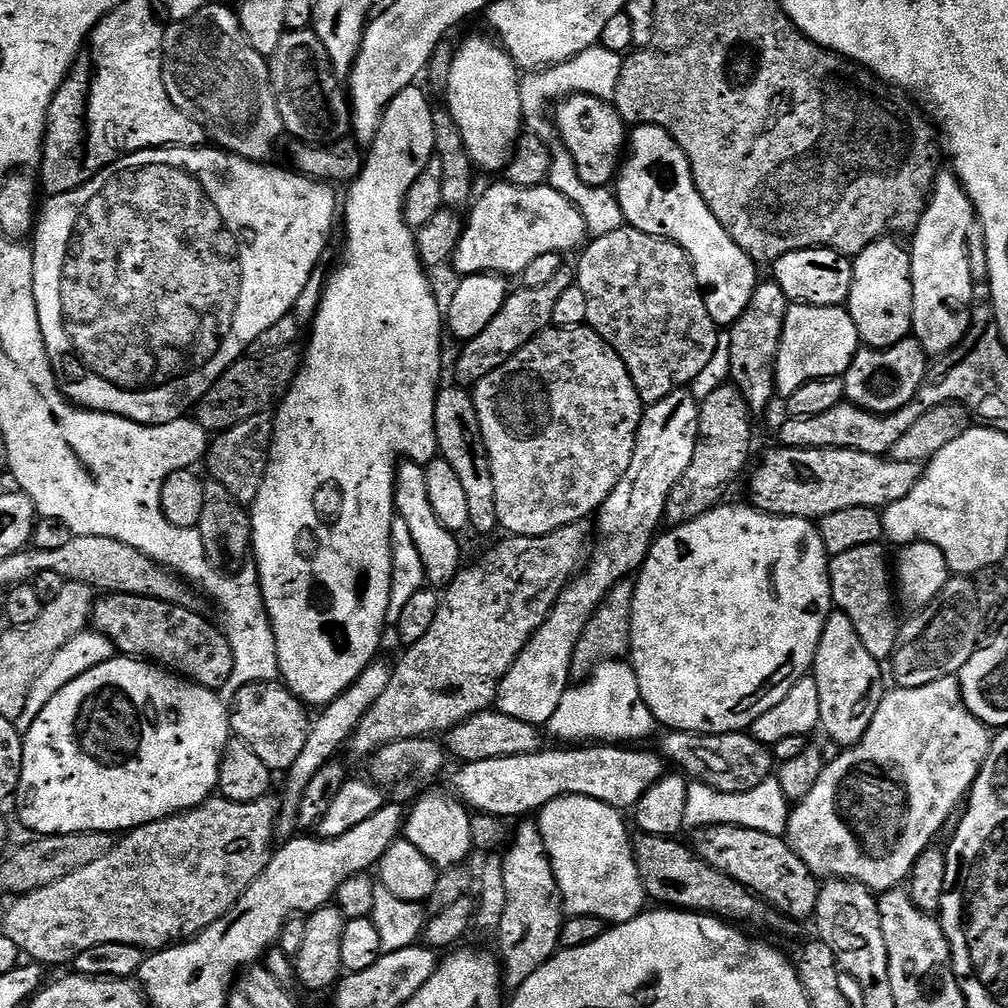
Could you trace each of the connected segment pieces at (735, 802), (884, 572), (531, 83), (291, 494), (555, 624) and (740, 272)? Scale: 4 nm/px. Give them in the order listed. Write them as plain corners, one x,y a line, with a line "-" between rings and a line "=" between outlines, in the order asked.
775,778
763,780
749,792
719,792
705,784
689,783
685,825
689,829
709,828
712,824
733,824
739,828
762,830
771,836
784,836
788,831
790,802
782,794
=
880,544
854,546
854,550
846,550
846,554
829,559
828,573
833,605
839,612
846,614
850,622
854,622
854,630
858,630
858,638
862,638
862,646
870,650
874,659
888,662
893,656
892,651
898,642
902,624
900,620
896,621
897,605
894,603
894,588
890,583
890,560
884,557
882,549
=
597,46
582,50
582,54
566,61
565,64
556,64
552,68
529,71
520,81
520,98
527,127
529,129
532,127
533,133
543,133
544,124
540,119
544,116
544,107
547,106
548,100
559,102
566,96
577,96
578,94
590,94
605,98
615,97
616,86
623,65
621,53
611,52
=
413,86
402,90
396,97
388,104
388,109
384,111
384,117
380,123
380,129
376,135
376,141
371,144
367,149
366,159
364,162
364,168
360,171
360,175
355,180
351,181
350,187
352,188
348,192
348,201
343,201
342,204
342,224
344,220
344,261
336,268
336,273
328,280
328,285
323,285
320,294
320,303
317,306
316,316
313,318
310,325
310,332
312,332
312,341
308,344
308,353
305,351
302,356
302,363
300,365
300,371
297,372
296,377
292,379
292,384
289,386
288,391
284,393
282,399
279,401
278,407
274,412
274,423
272,426
272,448
268,451
268,465
266,466
266,474
264,475
264,481
262,486
258,490
258,498
250,506
250,515
252,517
252,550
251,555
256,556
254,561
254,567
256,573
260,575
260,589
262,590
262,598
264,599
264,605
268,611
268,617
272,623
272,629
274,630
274,638
276,639
276,649
278,650
278,662
280,663
280,676
283,683
289,688
292,693
300,700
303,700
305,705
323,706
334,702
342,693
349,688
349,686
356,681
359,676
368,669
368,665
373,663
377,659
376,651
380,648
380,639
384,636
384,623
389,623
390,609
392,607
392,537
394,535
394,529
392,529
392,520
394,524
394,517
396,516
396,469
401,463
402,458
405,461
413,464
419,464
421,466
428,464
434,459
437,459
438,449
436,447
436,431
434,430
434,406
436,405
436,393
440,391
442,387
442,381
440,381
440,371
444,368
444,348
440,345
440,335
445,335
446,332
446,320
442,315
442,304
436,301
436,296
432,293
432,284
428,281
429,273
426,271
424,264
420,261
420,255
416,249
416,237
414,235
414,228
404,221
406,217
406,201
408,198
408,191
410,186
414,186
414,182
418,182
418,174
422,174
422,170
426,170
426,166
434,159
434,153
436,147
434,146
434,118
432,113
434,111
433,105
428,105
430,100
429,93
425,91
423,87
=
677,390
657,404
645,407
636,435
634,458
630,458
630,470
622,474
622,482
614,486
598,513
601,540
587,557
588,572
581,571
569,580
546,622
536,629
522,654
516,656
514,666
500,679
495,711
537,726
546,726
550,718
554,718
554,710
558,710
570,687
572,659
582,630
586,630
604,595
620,580
639,570
652,549
652,541
658,535
656,527
664,520
668,495
682,474
686,474
690,458
694,458
694,446
700,439
699,421
700,401
688,390
=
641,124
631,129
630,147
614,181
614,195
620,204
625,221
631,227
646,234
661,236
663,240
673,240
690,257
700,289
704,291
704,301
706,310
710,310
710,318
714,318
718,326
731,326
744,313
754,294
758,283
756,277
758,268
754,261
733,242
730,234
726,234
718,218
710,214
702,194
698,194
696,189
690,162
670,133
653,124

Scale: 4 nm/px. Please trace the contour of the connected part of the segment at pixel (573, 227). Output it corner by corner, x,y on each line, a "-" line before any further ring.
507,182
492,184
481,196
479,193
468,214
450,261
450,268
460,278
483,272
516,278
534,258
555,252
575,253
588,236
586,222
570,198
558,194
547,183
533,188
519,188

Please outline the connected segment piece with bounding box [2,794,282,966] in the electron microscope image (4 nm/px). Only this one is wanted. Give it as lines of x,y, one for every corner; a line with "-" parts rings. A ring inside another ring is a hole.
269,794
258,798
257,801
246,802
245,804
223,798
209,798
189,812
179,812
176,816
167,816
158,822
150,822
143,824
140,828
132,829
131,832
121,835
117,839
115,846
110,850
110,854
98,858
98,862
85,866
83,870
78,870
78,874
70,874
70,878
66,878
62,882
54,882
54,886
46,886
33,892
27,892
24,896
15,897
11,901
13,904
4,912
2,935
14,942
14,945
29,961
41,966
47,966
47,964
71,965
72,961
78,958
78,954
82,954
82,950
90,950
90,946
98,946
106,942
133,944
135,948
145,950
159,950
183,941
185,938
195,937
214,922
218,922
218,918
226,915
243,898
245,890
260,877
264,867
272,859
274,851
272,835
276,832
276,820
278,824
282,816
281,801
277,797
276,801
274,796

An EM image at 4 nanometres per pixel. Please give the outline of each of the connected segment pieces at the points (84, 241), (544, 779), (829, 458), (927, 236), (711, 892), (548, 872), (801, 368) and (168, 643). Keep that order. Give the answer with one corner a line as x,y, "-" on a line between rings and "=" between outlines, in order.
201,146
199,148
147,148
141,152
135,152
129,156
122,156
107,168
101,170
87,181
80,188
76,188
70,193
61,196
48,196
43,201
42,211
34,225
34,241
31,245
32,261
34,262
34,302
38,306
38,322
42,326
42,338
46,342
46,354
52,363
52,369
56,375
58,386
64,392
65,398
69,402
89,409
93,412
109,412
111,416
121,416
127,420
133,420
139,424
169,424
181,419
187,410
195,409
200,400
218,382
218,378
231,364
236,363
253,347
256,339
270,330
272,326
283,316
289,315
293,311
295,303
304,290
313,283
312,271
320,264
320,259
324,256
324,251
328,248
328,239
332,236
332,223
338,220
338,200
336,204
336,192
331,183
323,180
311,180
308,176
302,176
295,170
283,172
280,168
268,168
267,163
247,160
241,156
236,156
233,152
226,152
222,148
215,146
=
572,746
569,752
547,752
541,750
534,754
521,756
499,756
482,762
464,764
461,772
453,778
452,784
455,795
469,809
477,813
489,812
491,816
501,818
524,818
529,814
539,813
551,800
559,796
585,796
594,798
598,802
606,802
606,806
621,810
635,809
636,803
654,786
654,782
661,780
666,774
666,761
659,751
642,752
638,746
=
776,446
764,456
752,480
751,507
775,516
819,521
821,516
854,506
883,510
914,490
921,462
898,462
849,448
786,448
=
951,170
936,173
932,194
916,231
911,233
912,330
911,335
929,357
953,352
972,325
972,259
968,252
968,231
974,228
974,213
964,185
=
638,832
633,835
632,853
638,866
640,880
645,895
656,904
679,908
681,911
702,912
704,915
719,916
734,924
750,922
764,926
786,936
794,935
799,925
781,915
771,905
765,903
755,893
749,892
736,879
721,871
714,870
705,860
696,855
682,841
665,836
646,835
=
528,818
517,824
520,825
517,828
515,825
514,835
502,856
506,910
498,929
498,960
502,965
502,984
508,990
520,988
522,982
534,974
534,970
541,968
551,956
556,955
560,948
560,927
566,919
539,823
=
789,303
784,319
784,329
780,339
780,349
776,355
776,390
786,398
811,380
821,380
831,376
843,377
857,352
862,347
858,326
850,318
847,307
810,306
=
104,594
93,603
90,624
95,631
110,638
117,653
143,658
194,684
219,690
226,686
234,670
234,654
223,631
215,623
207,624
198,613
145,596

